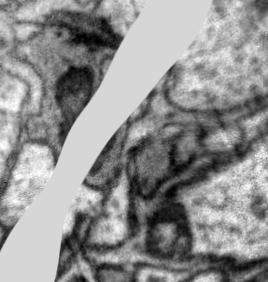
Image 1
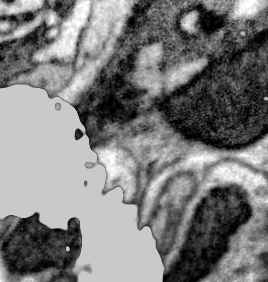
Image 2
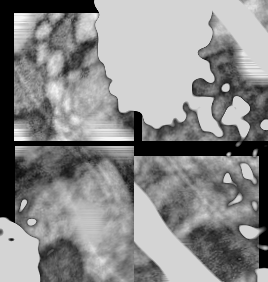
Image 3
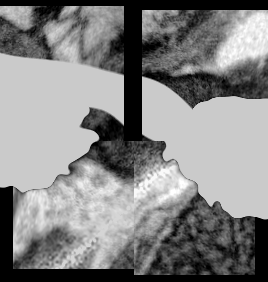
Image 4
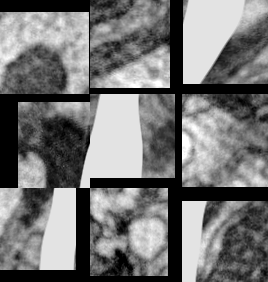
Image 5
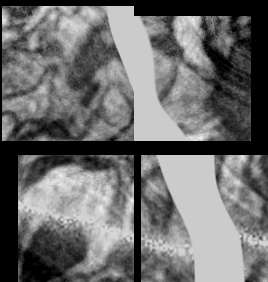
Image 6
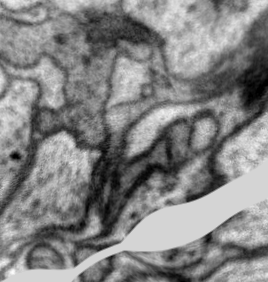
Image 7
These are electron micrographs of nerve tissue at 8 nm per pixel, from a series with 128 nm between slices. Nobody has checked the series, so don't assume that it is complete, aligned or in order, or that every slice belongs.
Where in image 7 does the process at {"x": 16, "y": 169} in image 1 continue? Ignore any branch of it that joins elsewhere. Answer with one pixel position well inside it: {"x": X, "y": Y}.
{"x": 58, "y": 183}

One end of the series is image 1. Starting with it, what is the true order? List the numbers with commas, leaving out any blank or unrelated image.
1, 7, 6, 2, 4, 3, 5

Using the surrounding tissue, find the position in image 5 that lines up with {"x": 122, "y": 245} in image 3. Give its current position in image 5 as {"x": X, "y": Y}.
{"x": 11, "y": 212}

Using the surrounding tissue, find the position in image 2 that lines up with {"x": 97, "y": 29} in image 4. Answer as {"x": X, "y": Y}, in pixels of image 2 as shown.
{"x": 109, "y": 49}

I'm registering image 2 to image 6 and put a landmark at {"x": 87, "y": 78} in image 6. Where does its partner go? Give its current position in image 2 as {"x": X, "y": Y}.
{"x": 110, "y": 66}

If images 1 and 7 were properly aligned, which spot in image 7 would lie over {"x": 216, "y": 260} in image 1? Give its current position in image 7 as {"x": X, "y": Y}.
{"x": 213, "y": 259}

